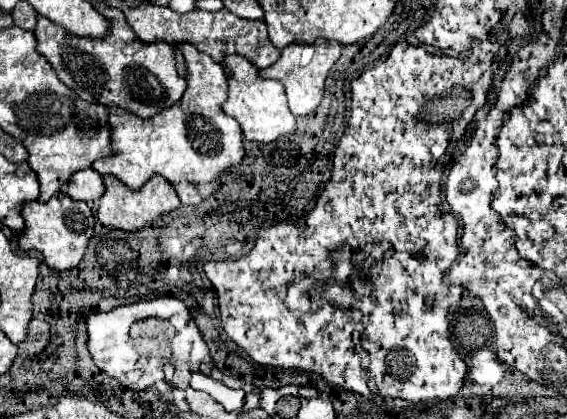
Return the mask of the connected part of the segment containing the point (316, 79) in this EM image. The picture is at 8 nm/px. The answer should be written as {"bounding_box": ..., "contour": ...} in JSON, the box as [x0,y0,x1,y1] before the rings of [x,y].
{"bounding_box":[261,40,341,116],"contour":[[[317,40],[315,46],[311,44],[289,44],[287,48],[283,48],[281,58],[265,68],[261,72],[263,78],[275,78],[279,80],[285,90],[287,90],[287,100],[289,100],[289,108],[295,116],[307,116],[311,114],[323,100],[323,92],[325,92],[325,78],[331,70],[331,66],[337,62],[337,58],[341,56],[341,44],[339,42],[327,42],[327,40]]]}

